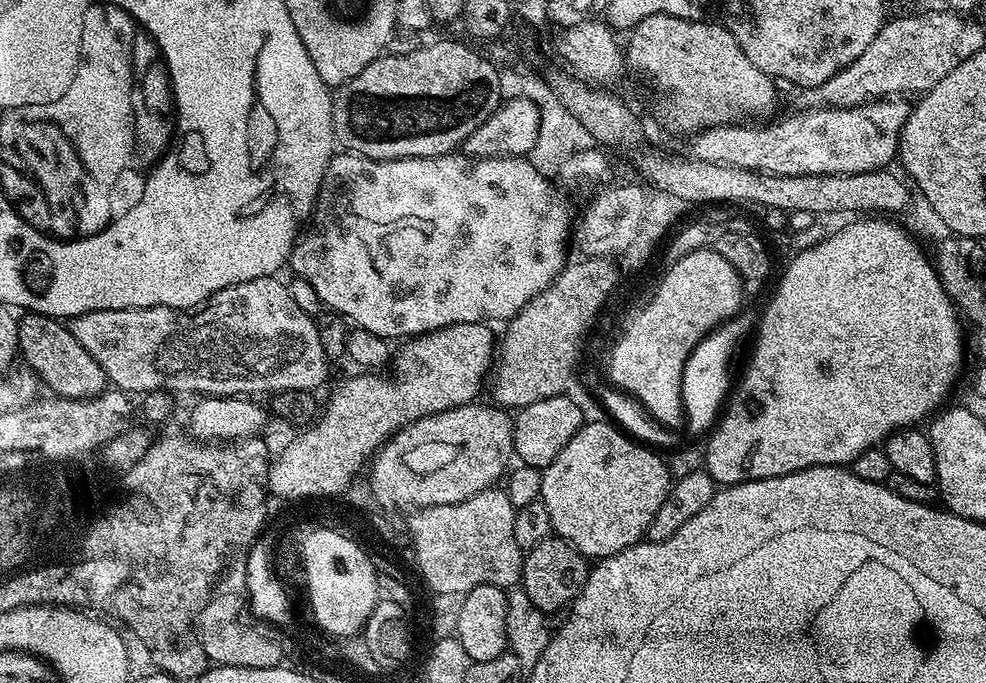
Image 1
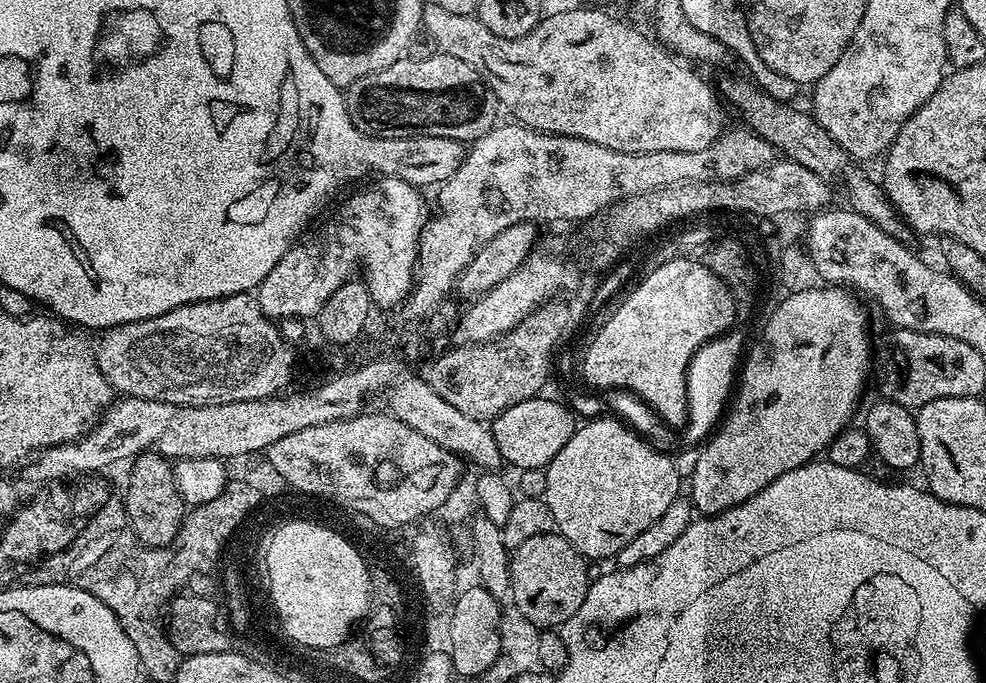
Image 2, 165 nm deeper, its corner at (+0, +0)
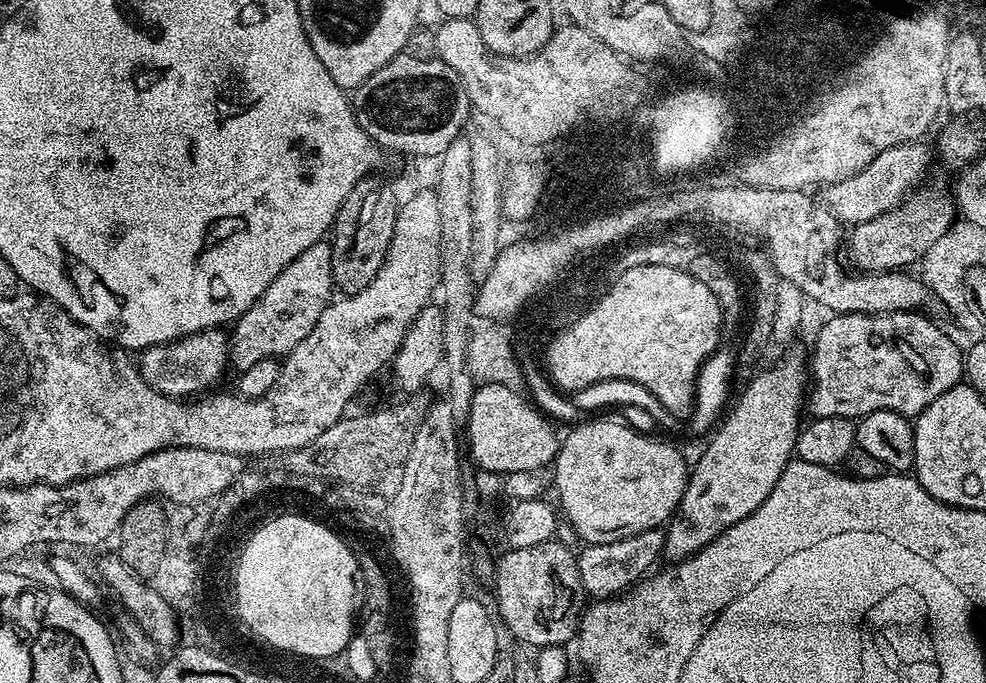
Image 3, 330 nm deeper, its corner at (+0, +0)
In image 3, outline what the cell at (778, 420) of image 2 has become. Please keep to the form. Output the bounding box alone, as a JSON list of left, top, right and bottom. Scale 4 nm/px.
[663,356,806,562]

